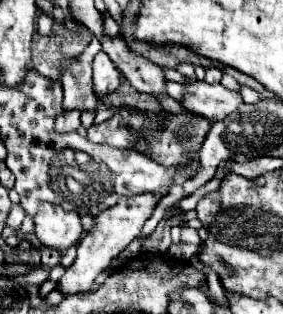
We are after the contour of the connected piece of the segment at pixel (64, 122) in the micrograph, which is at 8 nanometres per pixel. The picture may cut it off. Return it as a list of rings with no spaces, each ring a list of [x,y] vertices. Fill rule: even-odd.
[[[78,110],[62,112],[56,118],[56,130],[60,130],[60,132],[72,132],[72,130],[78,130],[78,128],[80,128],[80,112]]]

